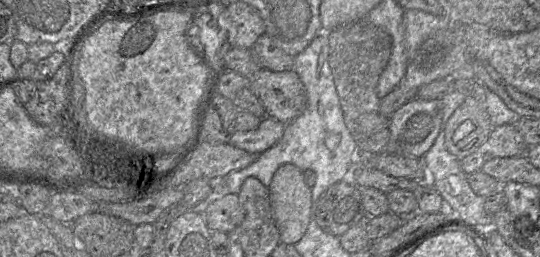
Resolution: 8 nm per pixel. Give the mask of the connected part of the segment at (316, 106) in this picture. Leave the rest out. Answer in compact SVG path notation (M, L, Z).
M328 32L317 35L311 43L297 56L294 57L292 68L304 85L307 95L307 106L297 118L286 124L282 138L272 147L260 153L258 158L267 158L267 161L278 161L278 168L286 163L297 166L302 171L311 169L316 173L316 182L311 188L312 213L315 215L317 202L320 195L332 184L348 179L350 165L357 160L358 147L348 130L343 116L339 96L335 87L333 74L329 64L329 39Z

